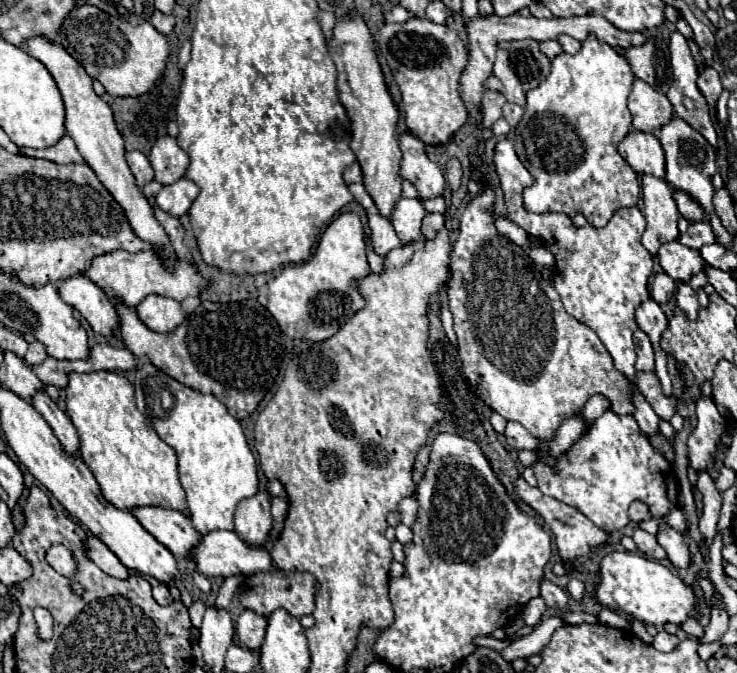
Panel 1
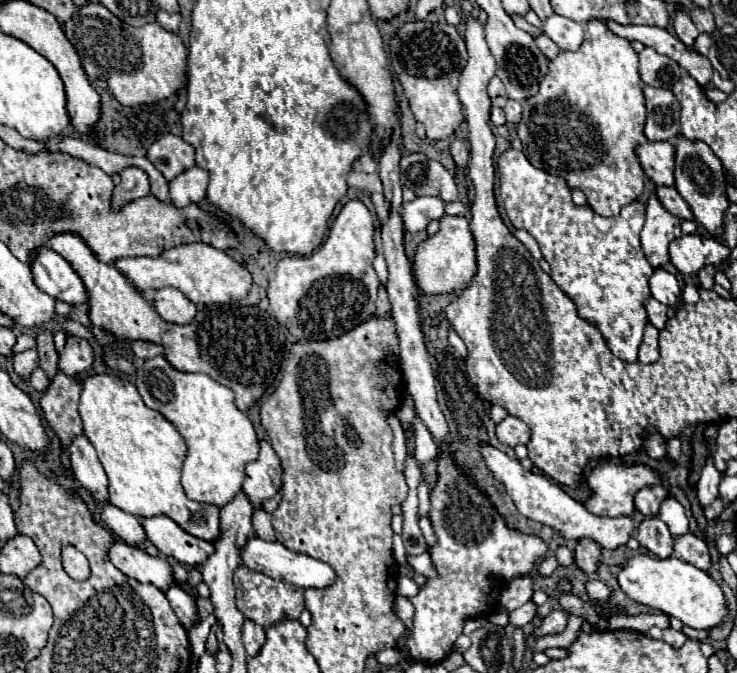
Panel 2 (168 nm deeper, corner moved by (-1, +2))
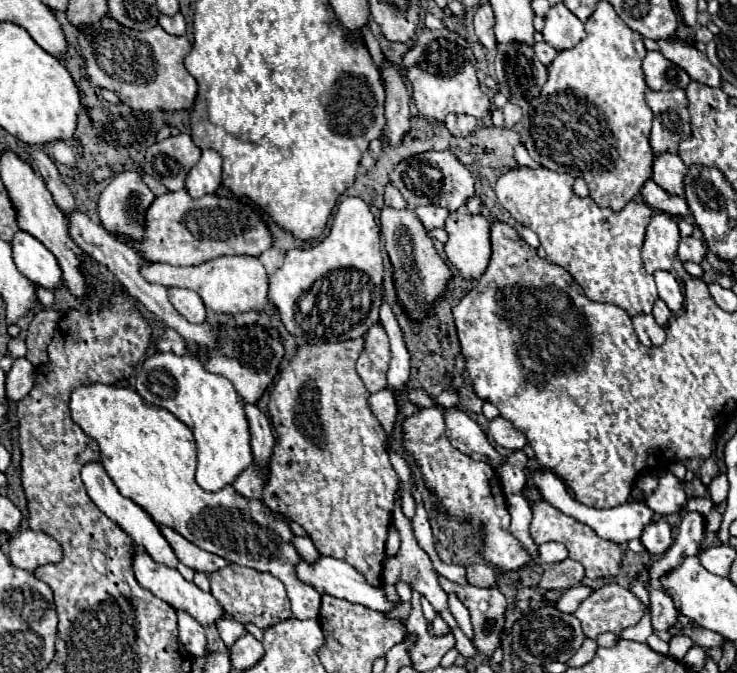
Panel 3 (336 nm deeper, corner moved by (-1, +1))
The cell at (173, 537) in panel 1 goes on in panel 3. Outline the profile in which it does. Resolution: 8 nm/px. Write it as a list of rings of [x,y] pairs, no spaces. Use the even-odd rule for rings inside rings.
[[[162,525],[160,527],[164,539],[170,543],[170,547],[174,549],[176,557],[180,563],[184,563],[186,567],[194,569],[194,571],[204,571],[204,573],[214,573],[222,567],[228,565],[226,559],[218,557],[218,555],[212,555],[200,547],[196,547],[194,543],[190,543],[188,539],[184,539],[180,533],[176,533],[172,527],[166,527]]]

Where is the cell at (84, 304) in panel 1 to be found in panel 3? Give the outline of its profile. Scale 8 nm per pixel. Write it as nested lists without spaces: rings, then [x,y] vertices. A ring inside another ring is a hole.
[[[18,231],[12,241],[12,257],[18,271],[36,287],[58,289],[62,287],[62,271],[56,257],[32,235]]]

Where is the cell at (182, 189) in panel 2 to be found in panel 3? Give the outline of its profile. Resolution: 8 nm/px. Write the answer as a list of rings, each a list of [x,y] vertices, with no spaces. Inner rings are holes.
[[[212,149],[202,151],[202,159],[190,169],[186,177],[188,195],[198,199],[198,197],[214,193],[220,187],[220,175],[222,175],[220,155]]]

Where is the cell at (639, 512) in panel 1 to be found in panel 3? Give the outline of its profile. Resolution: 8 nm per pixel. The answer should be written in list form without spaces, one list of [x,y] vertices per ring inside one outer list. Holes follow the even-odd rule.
[[[666,473],[664,477],[658,479],[658,487],[652,495],[644,499],[644,503],[656,513],[656,515],[672,515],[682,509],[686,503],[686,495],[682,489],[680,479],[676,479],[672,473]]]

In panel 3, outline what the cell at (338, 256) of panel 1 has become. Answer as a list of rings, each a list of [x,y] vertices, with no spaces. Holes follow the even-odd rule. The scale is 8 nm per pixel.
[[[346,197],[338,205],[330,235],[314,247],[290,249],[282,267],[272,275],[268,299],[280,313],[290,335],[304,343],[338,343],[368,333],[378,321],[382,287],[380,227],[360,197]]]

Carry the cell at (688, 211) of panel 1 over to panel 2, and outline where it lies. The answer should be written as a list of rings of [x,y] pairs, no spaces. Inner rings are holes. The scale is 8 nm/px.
[[[658,186],[656,188],[656,196],[658,196],[658,200],[660,200],[660,204],[670,212],[670,214],[674,214],[674,216],[678,216],[678,218],[682,218],[682,220],[692,220],[694,216],[692,216],[692,210],[690,210],[690,206],[684,202],[684,198],[676,192],[676,188],[674,186]]]

